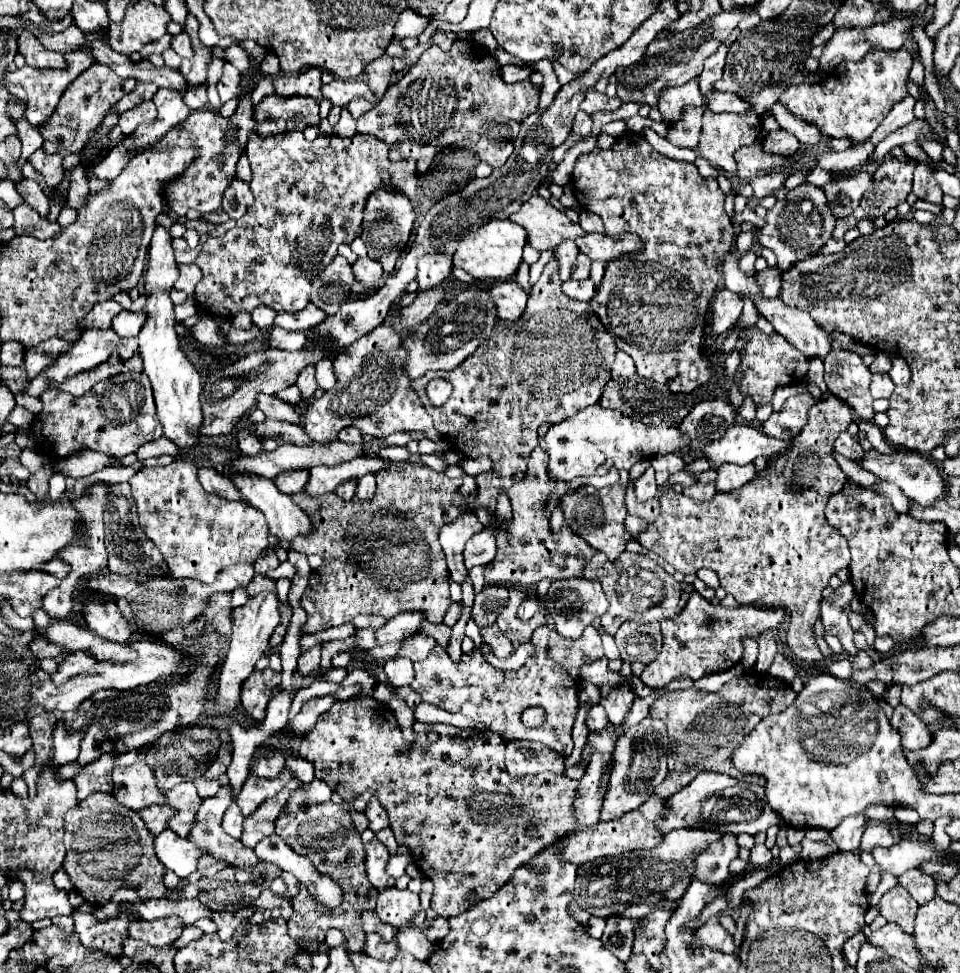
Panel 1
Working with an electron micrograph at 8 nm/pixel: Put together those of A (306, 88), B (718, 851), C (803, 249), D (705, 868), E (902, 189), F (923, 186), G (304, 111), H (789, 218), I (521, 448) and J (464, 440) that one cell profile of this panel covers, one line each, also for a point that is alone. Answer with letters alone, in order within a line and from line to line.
A
B D
C H
E
F
G
I J

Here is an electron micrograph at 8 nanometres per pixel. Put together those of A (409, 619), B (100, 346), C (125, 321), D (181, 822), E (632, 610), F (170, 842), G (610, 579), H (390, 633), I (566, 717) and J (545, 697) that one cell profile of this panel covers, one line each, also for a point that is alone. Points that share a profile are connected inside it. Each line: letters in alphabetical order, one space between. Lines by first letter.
A H
B
C
D
E G
F
I J

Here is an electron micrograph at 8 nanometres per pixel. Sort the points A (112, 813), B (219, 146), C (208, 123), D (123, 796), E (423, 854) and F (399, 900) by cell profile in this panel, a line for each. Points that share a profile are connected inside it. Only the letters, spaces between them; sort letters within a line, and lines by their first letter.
A
B C
D
E
F

